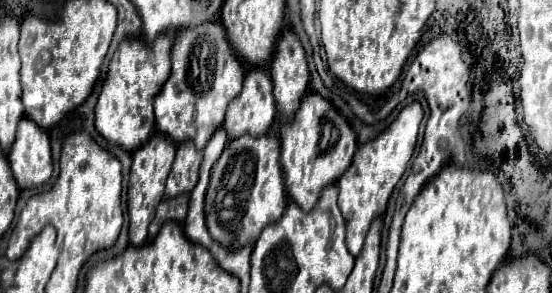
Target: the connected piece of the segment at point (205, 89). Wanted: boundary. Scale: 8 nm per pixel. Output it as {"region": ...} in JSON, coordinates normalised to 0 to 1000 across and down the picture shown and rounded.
{"region":[[[395,72],[362,85],[362,99],[330,99],[319,113],[312,160],[308,263],[279,331],[283,440],[319,488],[344,474],[366,515],[391,433],[406,413],[413,352],[438,311],[438,270],[442,222],[420,181],[420,154],[413,154],[406,92]]]}

